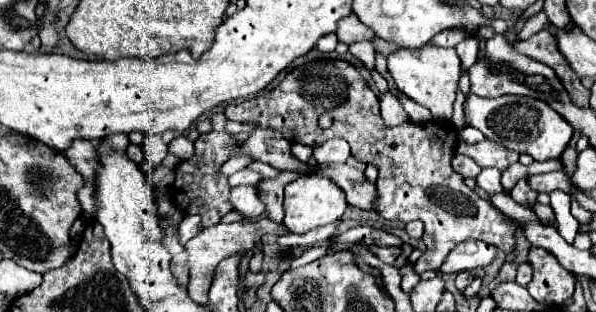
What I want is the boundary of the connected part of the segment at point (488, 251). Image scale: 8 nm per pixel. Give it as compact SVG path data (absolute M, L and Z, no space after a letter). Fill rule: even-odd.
M464 240L460 242L450 256L446 256L442 268L438 268L438 274L452 274L452 272L464 272L464 270L474 270L474 268L484 268L486 264L492 262L496 254L496 248L480 242L480 240Z

